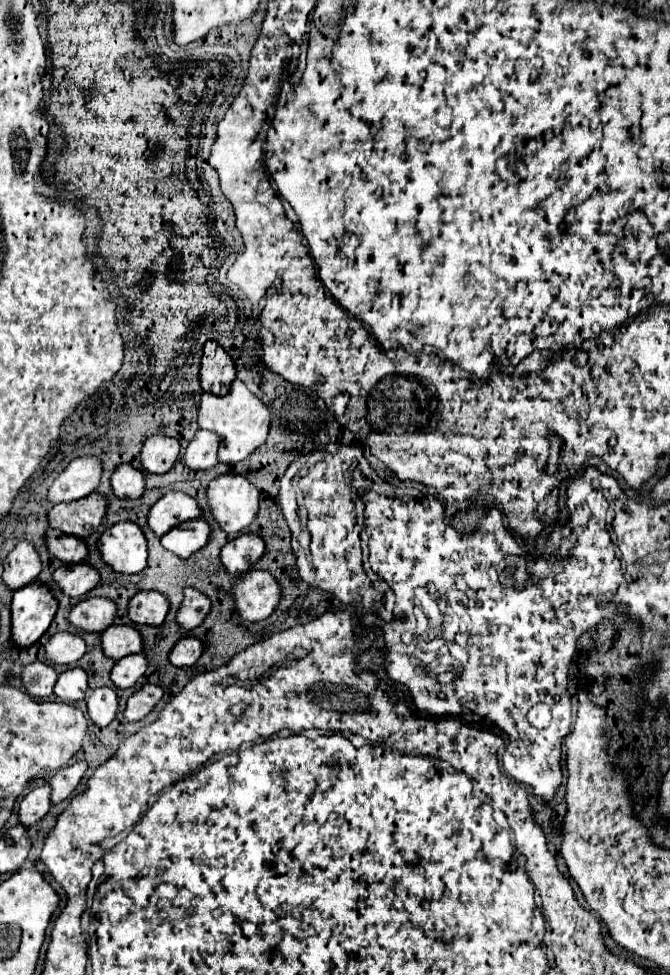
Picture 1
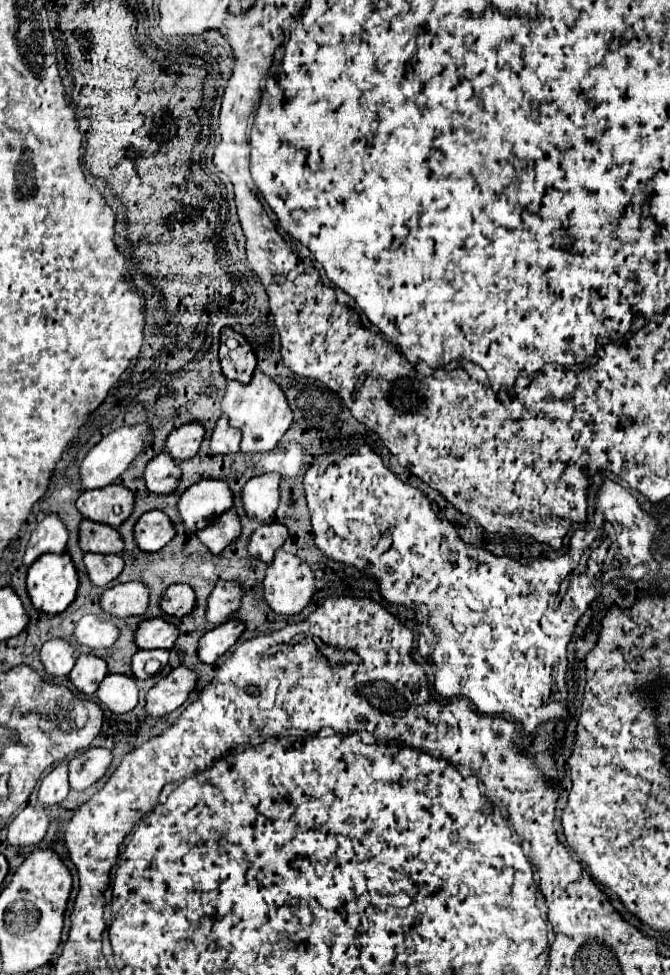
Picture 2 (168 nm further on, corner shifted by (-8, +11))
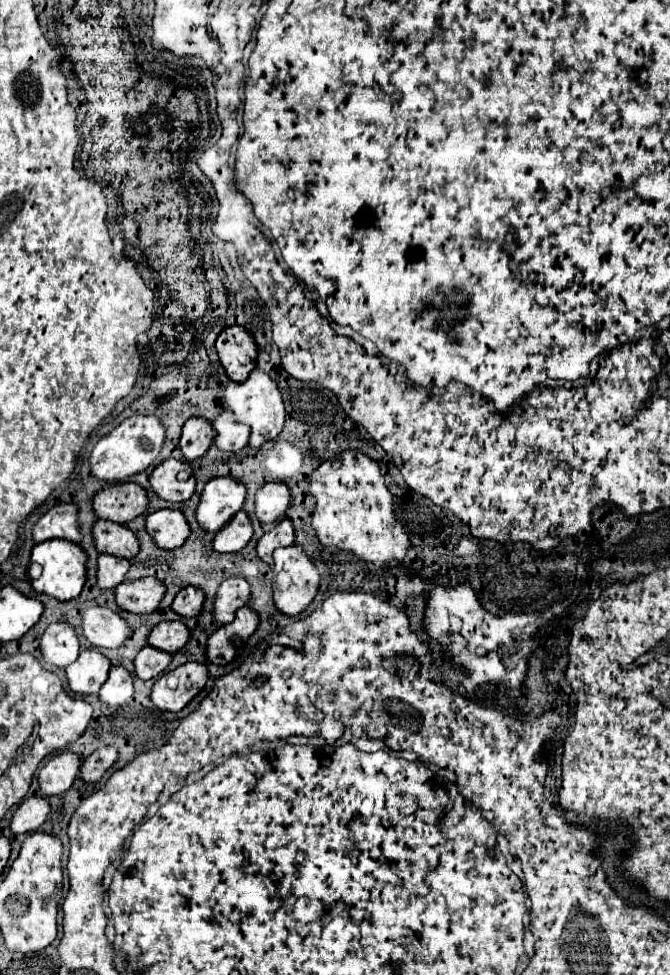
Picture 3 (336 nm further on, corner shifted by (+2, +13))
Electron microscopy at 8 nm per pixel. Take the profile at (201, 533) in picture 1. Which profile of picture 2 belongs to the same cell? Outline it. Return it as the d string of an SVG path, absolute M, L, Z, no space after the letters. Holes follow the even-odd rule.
M235 510L223 512L213 524L207 524L207 528L195 532L201 544L207 546L213 554L223 552L225 546L229 546L239 534L241 534L241 524Z

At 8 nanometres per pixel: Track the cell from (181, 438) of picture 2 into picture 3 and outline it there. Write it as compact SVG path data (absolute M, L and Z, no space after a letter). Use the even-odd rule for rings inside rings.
M191 418L183 426L179 448L181 448L181 452L183 452L183 456L187 460L197 460L209 450L209 446L213 444L215 436L217 436L217 430L213 428L213 424L209 420Z

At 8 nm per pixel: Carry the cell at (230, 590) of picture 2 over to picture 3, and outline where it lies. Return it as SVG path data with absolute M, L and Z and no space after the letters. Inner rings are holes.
M229 578L221 584L215 598L215 620L229 624L235 620L235 612L251 598L251 588L243 578Z

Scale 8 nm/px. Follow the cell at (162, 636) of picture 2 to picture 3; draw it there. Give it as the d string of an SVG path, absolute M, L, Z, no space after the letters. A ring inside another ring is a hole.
M177 620L177 622L161 622L161 624L157 624L151 630L147 642L151 646L155 646L155 648L161 648L165 652L175 654L175 652L183 650L183 646L189 642L189 638L191 638L191 630L181 620Z

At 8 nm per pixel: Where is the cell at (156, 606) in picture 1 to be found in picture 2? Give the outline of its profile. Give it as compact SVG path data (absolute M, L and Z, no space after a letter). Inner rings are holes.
M187 584L169 586L159 600L159 608L163 610L163 614L177 616L177 618L191 612L193 604L195 604L195 594Z

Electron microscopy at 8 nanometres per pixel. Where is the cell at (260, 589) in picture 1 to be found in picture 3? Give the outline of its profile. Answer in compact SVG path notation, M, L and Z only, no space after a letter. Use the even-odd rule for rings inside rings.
M301 546L277 548L273 552L275 572L285 572L291 578L291 586L285 590L275 590L275 604L287 616L297 616L307 610L313 598L319 592L321 576L313 564L313 560L303 554Z

